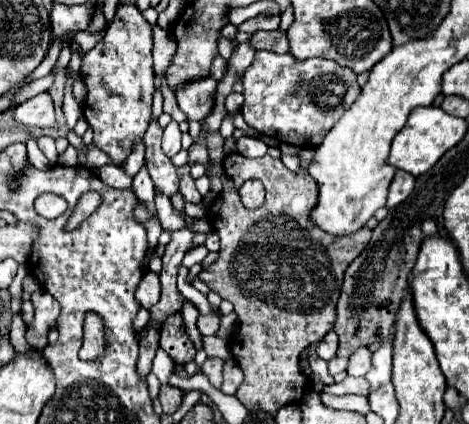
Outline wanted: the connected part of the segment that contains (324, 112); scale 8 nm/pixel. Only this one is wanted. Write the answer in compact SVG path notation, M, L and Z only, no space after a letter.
M255 52L255 58L243 74L243 116L259 134L279 138L301 148L317 148L343 112L357 100L361 88L357 74L325 58L295 60L293 54Z

